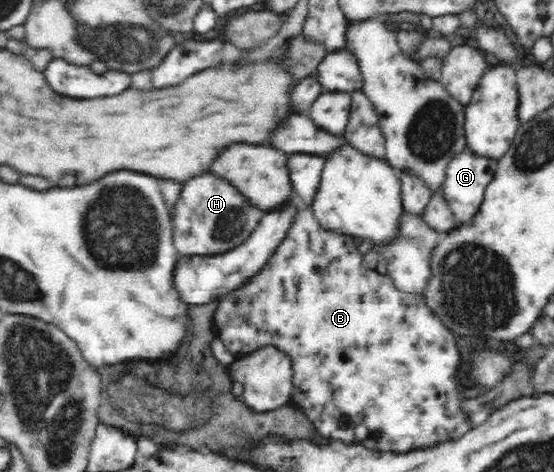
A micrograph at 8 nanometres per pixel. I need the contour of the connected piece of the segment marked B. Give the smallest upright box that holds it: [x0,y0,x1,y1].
[214,205,472,453]

